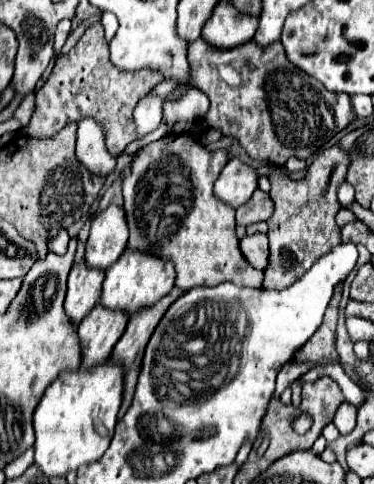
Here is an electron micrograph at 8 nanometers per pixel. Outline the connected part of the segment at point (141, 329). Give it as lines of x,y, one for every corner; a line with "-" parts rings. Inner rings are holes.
175,287
171,295
167,295
167,299
159,299
155,307
147,307
147,311
139,311
139,315
131,315
123,337
117,341
113,349
111,357
125,367
123,401
117,416
118,420
123,418
132,403
145,345
151,333
155,331
157,323
165,315
165,311
171,307
171,303
175,303
175,299
179,299
181,293
183,291

